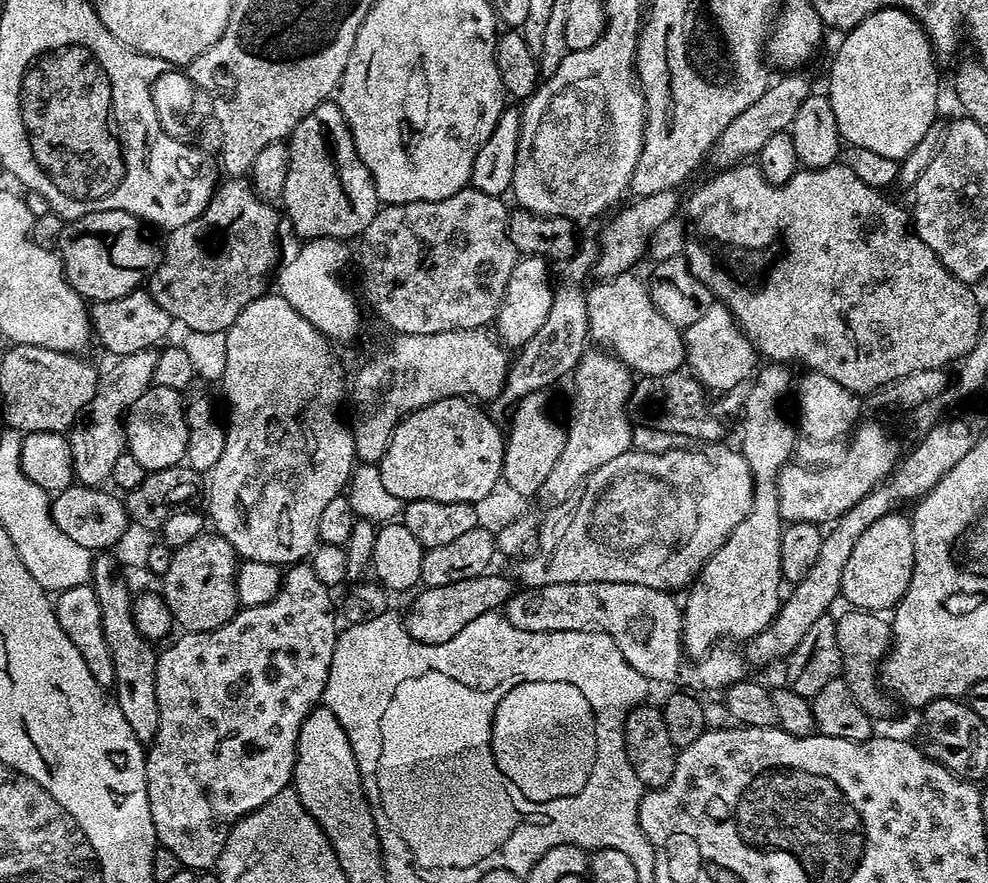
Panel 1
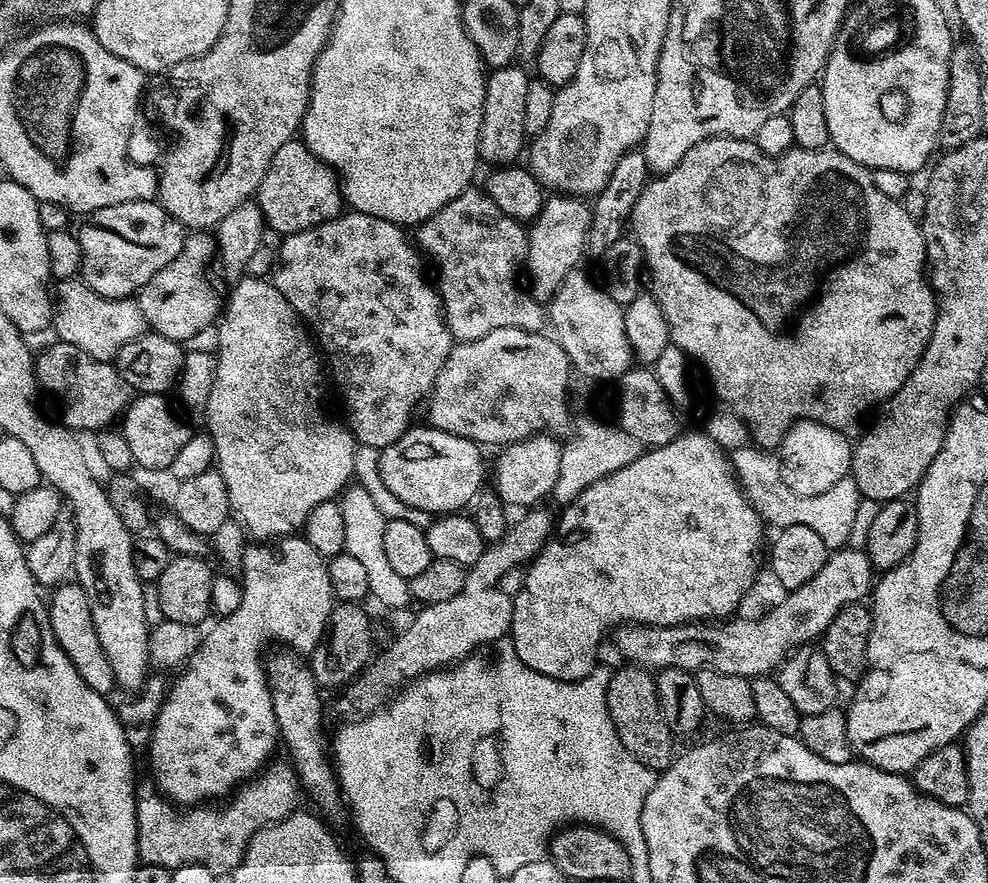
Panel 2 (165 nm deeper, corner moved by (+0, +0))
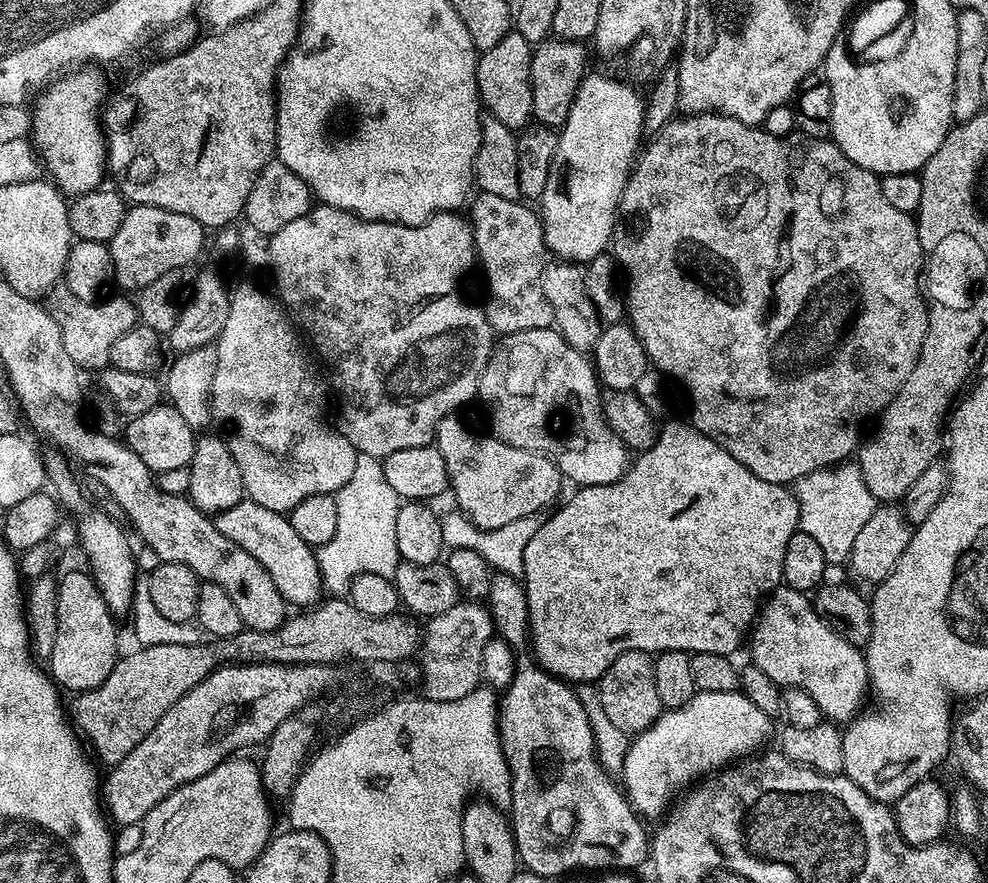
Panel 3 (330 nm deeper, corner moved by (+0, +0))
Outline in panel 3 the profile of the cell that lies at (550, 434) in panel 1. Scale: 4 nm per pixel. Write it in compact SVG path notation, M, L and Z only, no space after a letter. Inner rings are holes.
M453 414L440 423L434 444L439 448L446 462L450 492L451 495L456 495L456 500L460 503L457 504L459 511L480 528L490 531L505 525L506 522L517 521L518 518L524 518L527 515L543 513L547 504L557 503L556 495L560 492L562 477L555 462L540 452L531 452L525 448L503 444L497 436L491 434L483 436L480 432L471 432L458 417L459 415Z

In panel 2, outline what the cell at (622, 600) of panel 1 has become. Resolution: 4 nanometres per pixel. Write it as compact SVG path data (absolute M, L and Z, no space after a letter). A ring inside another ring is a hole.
M845 546L829 555L826 566L806 586L791 589L785 600L778 601L757 620L728 618L723 622L693 622L669 628L625 624L615 629L616 648L625 661L649 670L717 668L722 674L766 676L783 664L793 650L819 641L842 609L861 603L873 587L874 569L867 551Z

